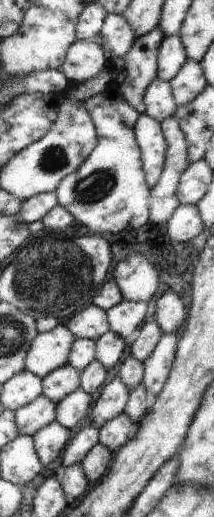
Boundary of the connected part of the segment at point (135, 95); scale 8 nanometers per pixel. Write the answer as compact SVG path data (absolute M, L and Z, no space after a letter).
M159 27L148 34L136 38L132 48L125 54L127 77L114 91L127 103L130 103L140 114L145 113L143 101L146 89L157 77L159 44L164 38Z

